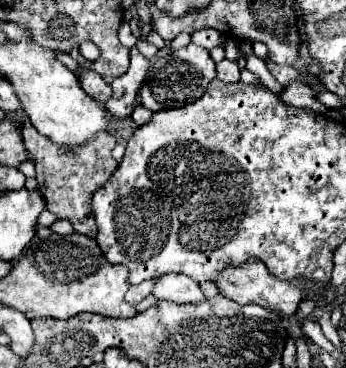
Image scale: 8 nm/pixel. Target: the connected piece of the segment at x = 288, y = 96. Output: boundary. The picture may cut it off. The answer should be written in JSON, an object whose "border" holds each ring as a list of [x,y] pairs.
{"border":[[[292,81],[281,93],[283,102],[294,107],[307,107],[327,115],[329,109],[319,102],[314,96],[313,90],[300,81]]]}

